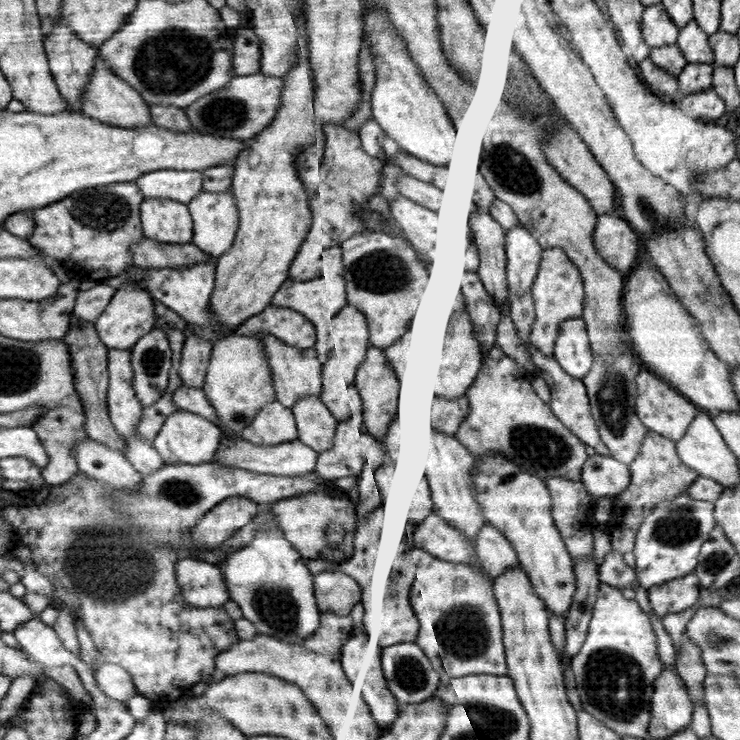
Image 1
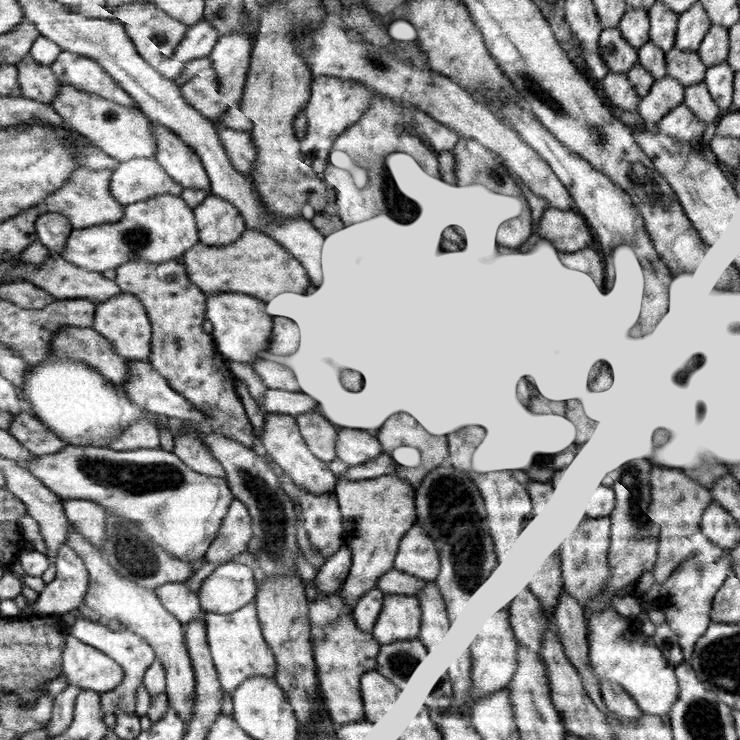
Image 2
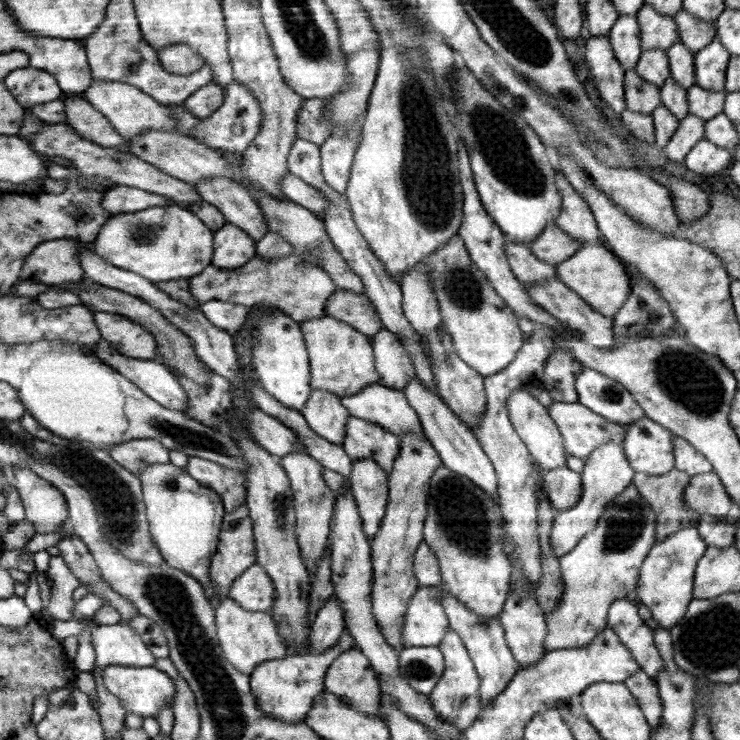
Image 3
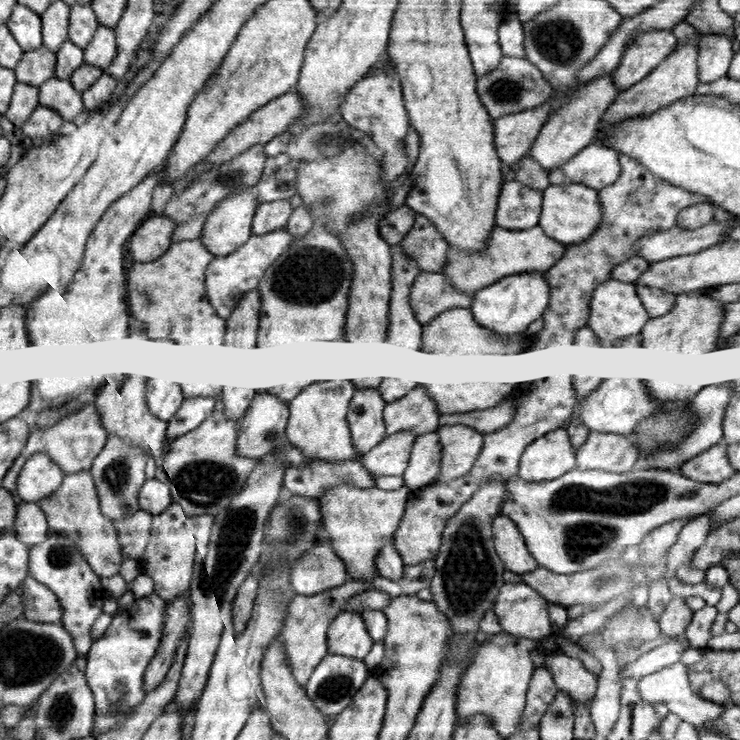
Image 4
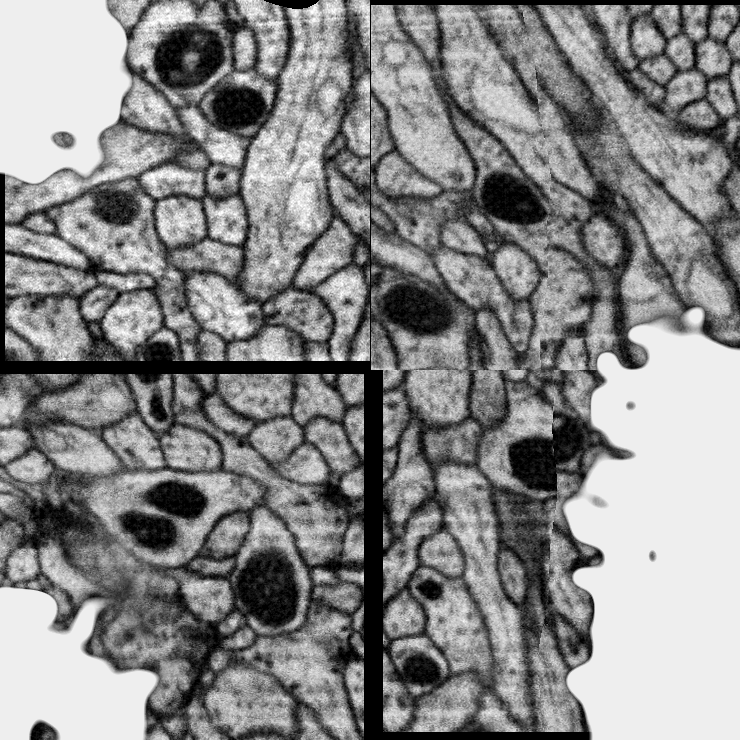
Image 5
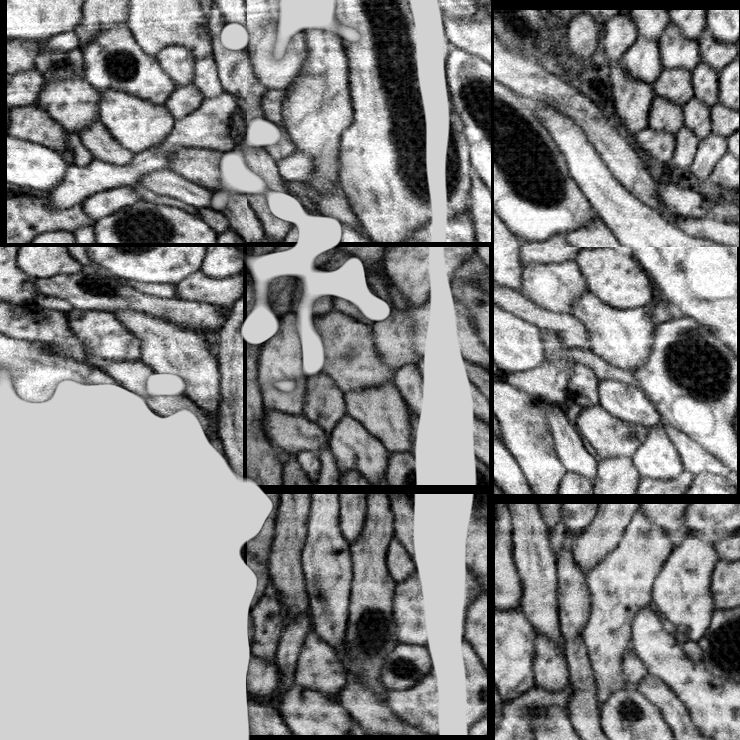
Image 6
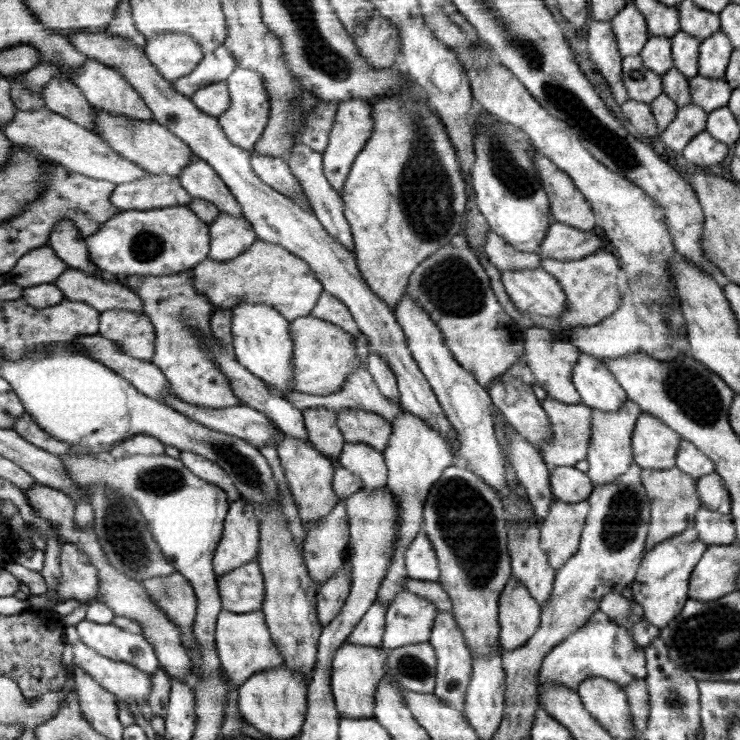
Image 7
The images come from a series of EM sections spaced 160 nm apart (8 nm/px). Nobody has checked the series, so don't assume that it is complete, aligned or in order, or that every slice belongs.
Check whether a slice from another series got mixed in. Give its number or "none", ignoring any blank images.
none

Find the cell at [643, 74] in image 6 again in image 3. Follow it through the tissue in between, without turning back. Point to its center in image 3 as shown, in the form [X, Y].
[625, 38]

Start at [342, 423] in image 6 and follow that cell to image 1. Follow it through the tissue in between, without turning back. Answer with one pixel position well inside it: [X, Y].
[298, 373]

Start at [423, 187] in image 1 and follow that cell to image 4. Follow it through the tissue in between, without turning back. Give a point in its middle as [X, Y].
[270, 217]

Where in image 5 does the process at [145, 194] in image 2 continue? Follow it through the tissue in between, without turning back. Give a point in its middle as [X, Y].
[169, 179]

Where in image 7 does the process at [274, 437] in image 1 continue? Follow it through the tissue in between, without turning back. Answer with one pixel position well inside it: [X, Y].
[310, 475]

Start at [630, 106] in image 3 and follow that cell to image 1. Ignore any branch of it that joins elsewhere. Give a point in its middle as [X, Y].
[660, 29]

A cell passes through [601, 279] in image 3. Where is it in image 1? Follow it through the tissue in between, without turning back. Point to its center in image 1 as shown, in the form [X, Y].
[558, 294]

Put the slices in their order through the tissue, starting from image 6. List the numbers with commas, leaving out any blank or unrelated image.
6, 3, 7, 2, 4, 5, 1

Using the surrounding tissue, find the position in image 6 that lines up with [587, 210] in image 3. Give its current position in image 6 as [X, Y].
[603, 219]

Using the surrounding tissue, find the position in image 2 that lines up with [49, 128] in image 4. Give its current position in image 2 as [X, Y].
[672, 119]

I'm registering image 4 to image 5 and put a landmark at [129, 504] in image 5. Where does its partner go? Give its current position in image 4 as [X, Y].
[609, 511]

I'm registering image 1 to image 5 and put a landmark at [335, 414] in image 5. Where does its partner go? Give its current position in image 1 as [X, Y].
[330, 407]

